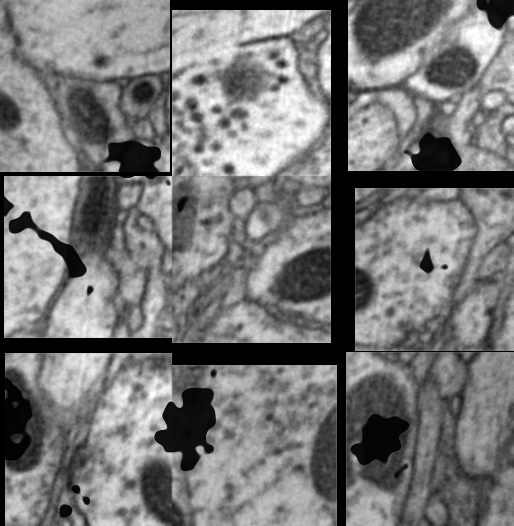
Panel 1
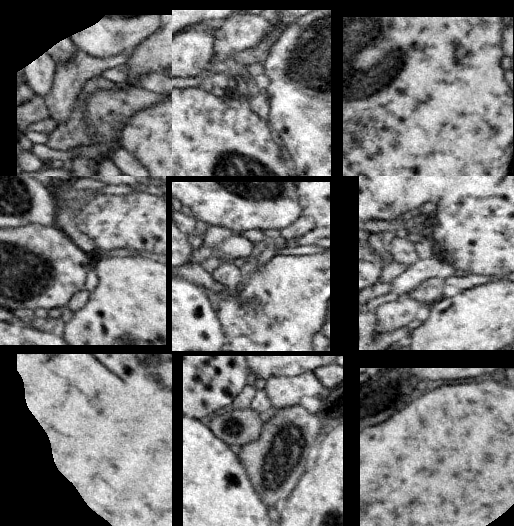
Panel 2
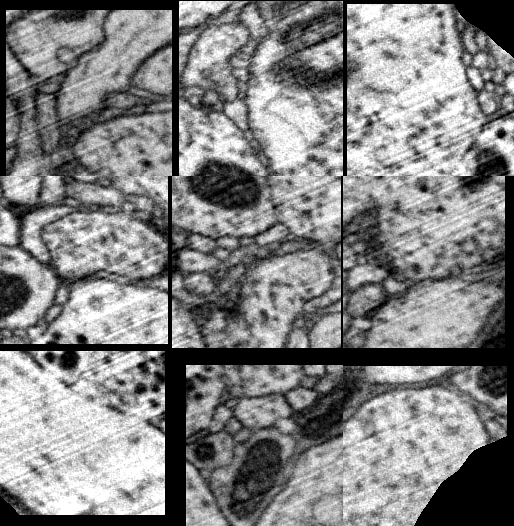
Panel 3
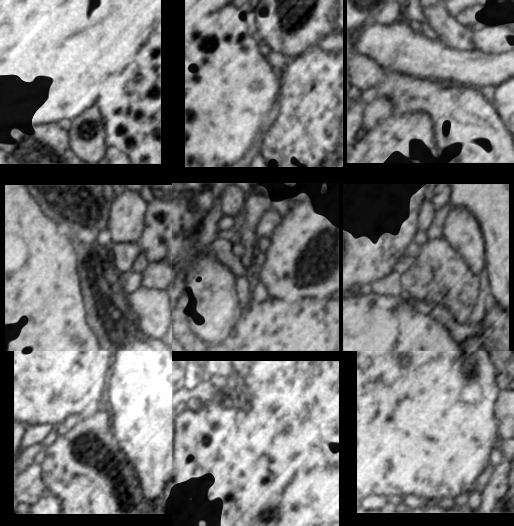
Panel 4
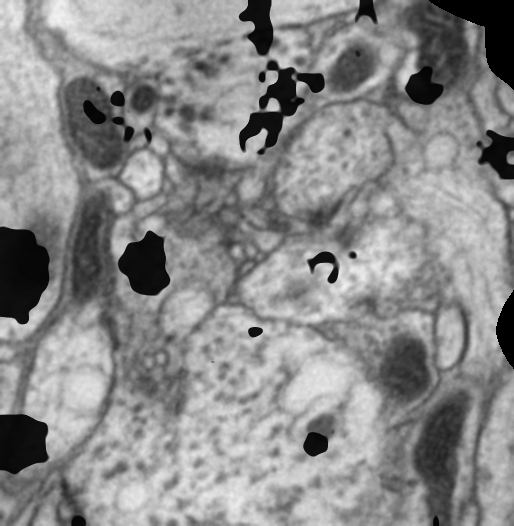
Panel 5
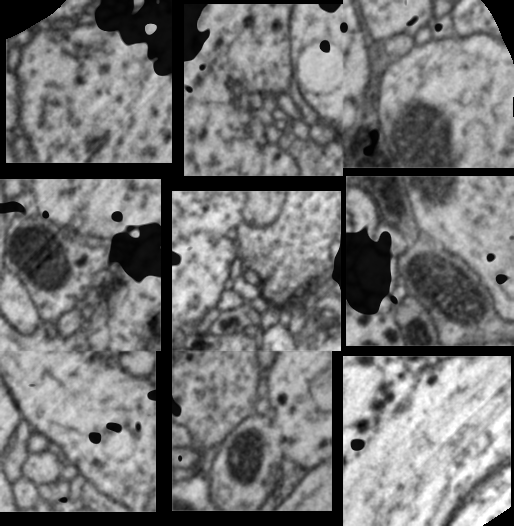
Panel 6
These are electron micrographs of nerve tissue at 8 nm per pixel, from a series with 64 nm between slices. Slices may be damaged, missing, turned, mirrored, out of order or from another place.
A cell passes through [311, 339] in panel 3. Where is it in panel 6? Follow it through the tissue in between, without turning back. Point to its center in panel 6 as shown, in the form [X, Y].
[365, 217]

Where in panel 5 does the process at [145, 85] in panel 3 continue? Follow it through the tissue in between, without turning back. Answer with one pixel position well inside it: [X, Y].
[450, 324]

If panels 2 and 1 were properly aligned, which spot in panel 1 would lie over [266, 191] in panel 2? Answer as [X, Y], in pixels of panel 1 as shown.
[283, 283]

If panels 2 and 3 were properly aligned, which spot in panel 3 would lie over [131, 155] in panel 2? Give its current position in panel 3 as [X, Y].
[79, 169]

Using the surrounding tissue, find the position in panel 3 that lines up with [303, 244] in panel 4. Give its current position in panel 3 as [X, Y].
[218, 207]

